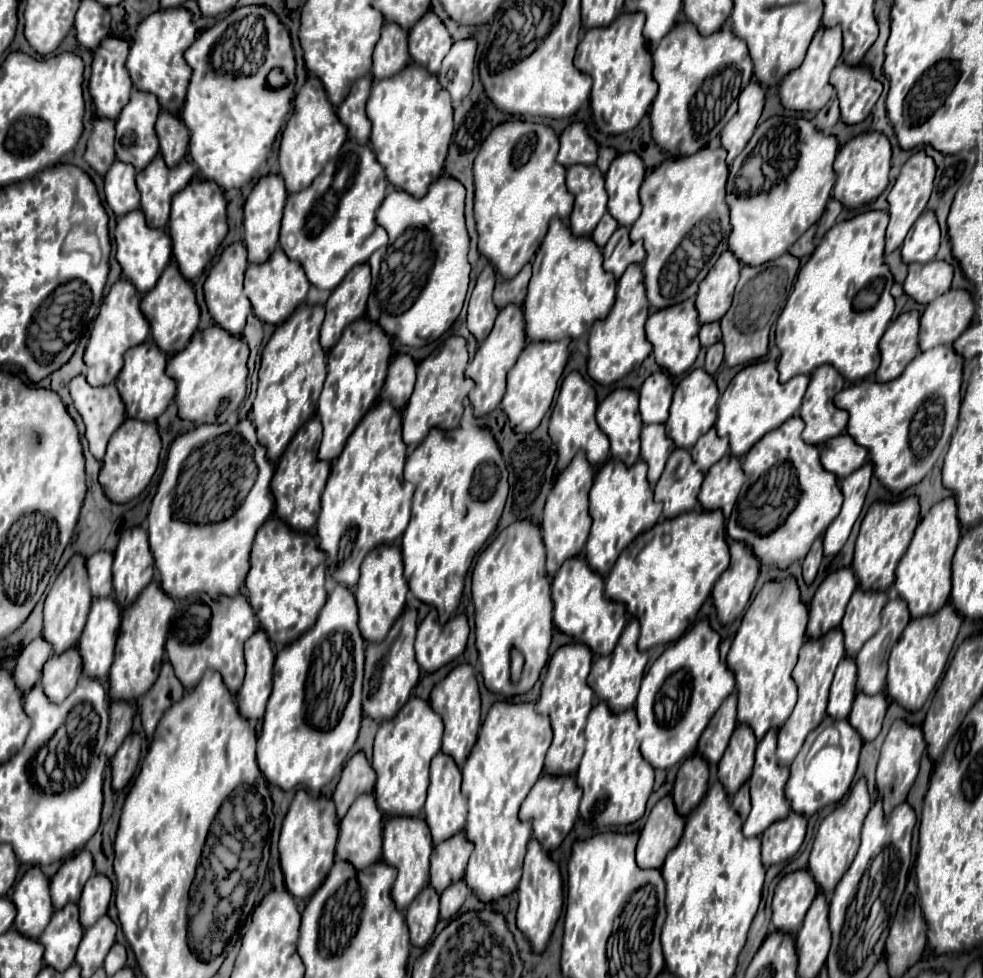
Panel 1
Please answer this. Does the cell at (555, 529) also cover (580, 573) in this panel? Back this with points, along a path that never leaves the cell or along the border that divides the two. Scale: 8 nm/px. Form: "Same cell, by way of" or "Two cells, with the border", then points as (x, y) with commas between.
Two cells, with the border (550, 578), (555, 576), (558, 568), (561, 568), (561, 565), (567, 559), (575, 555), (582, 555)

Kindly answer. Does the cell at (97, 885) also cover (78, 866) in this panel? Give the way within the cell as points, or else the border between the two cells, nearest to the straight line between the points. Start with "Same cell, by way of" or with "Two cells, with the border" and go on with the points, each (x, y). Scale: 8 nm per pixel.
Two cells, with the border (77, 903), (77, 901), (80, 899), (84, 884), (86, 884), (86, 882), (95, 873)

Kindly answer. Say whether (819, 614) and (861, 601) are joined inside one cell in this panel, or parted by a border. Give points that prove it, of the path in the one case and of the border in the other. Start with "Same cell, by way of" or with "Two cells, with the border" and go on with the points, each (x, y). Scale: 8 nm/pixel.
Two cells, with the border (840, 627), (848, 602), (850, 601), (850, 598), (853, 596), (854, 590), (857, 587), (859, 587)

